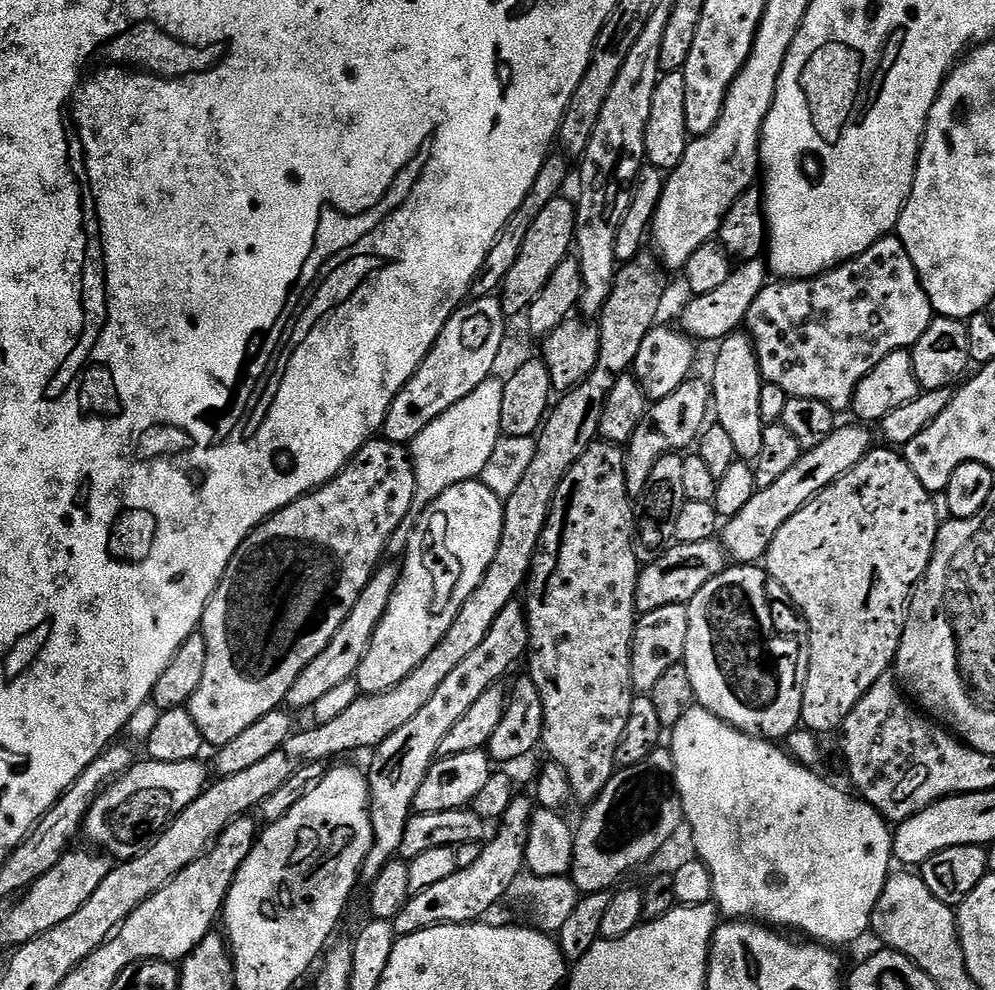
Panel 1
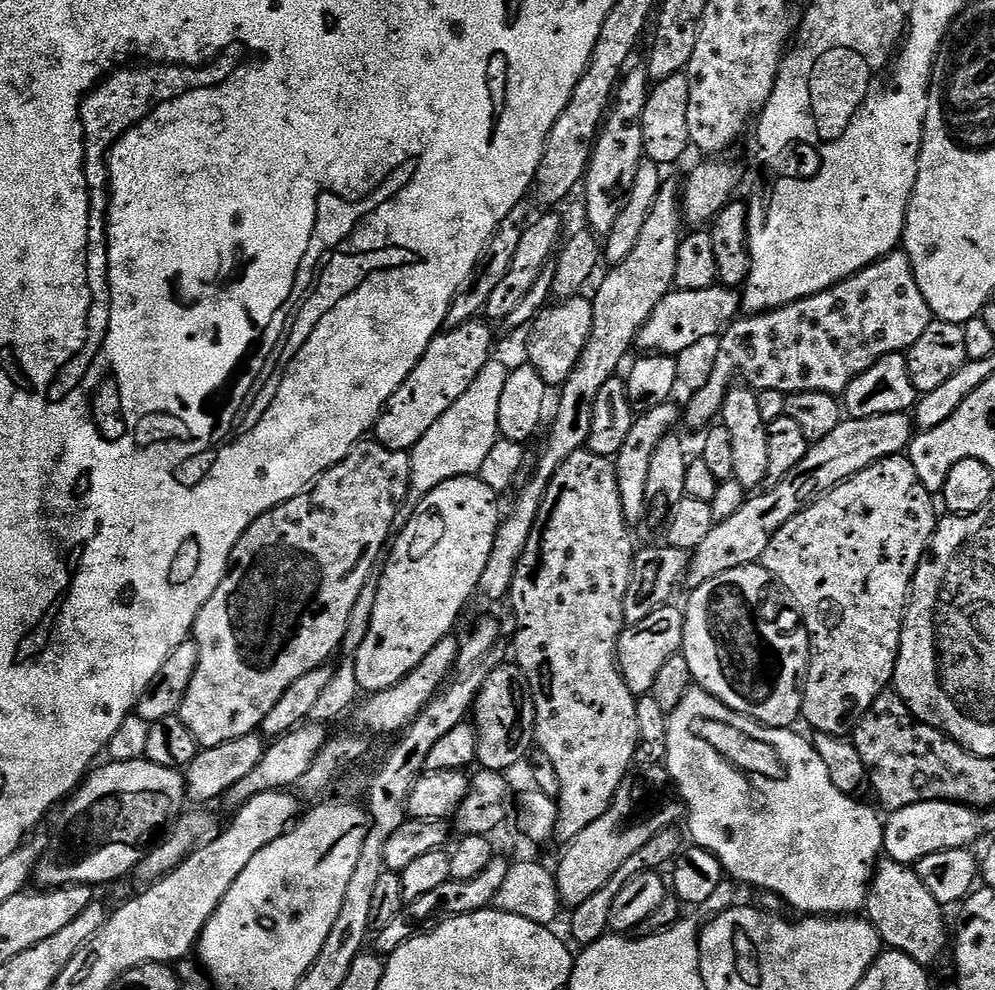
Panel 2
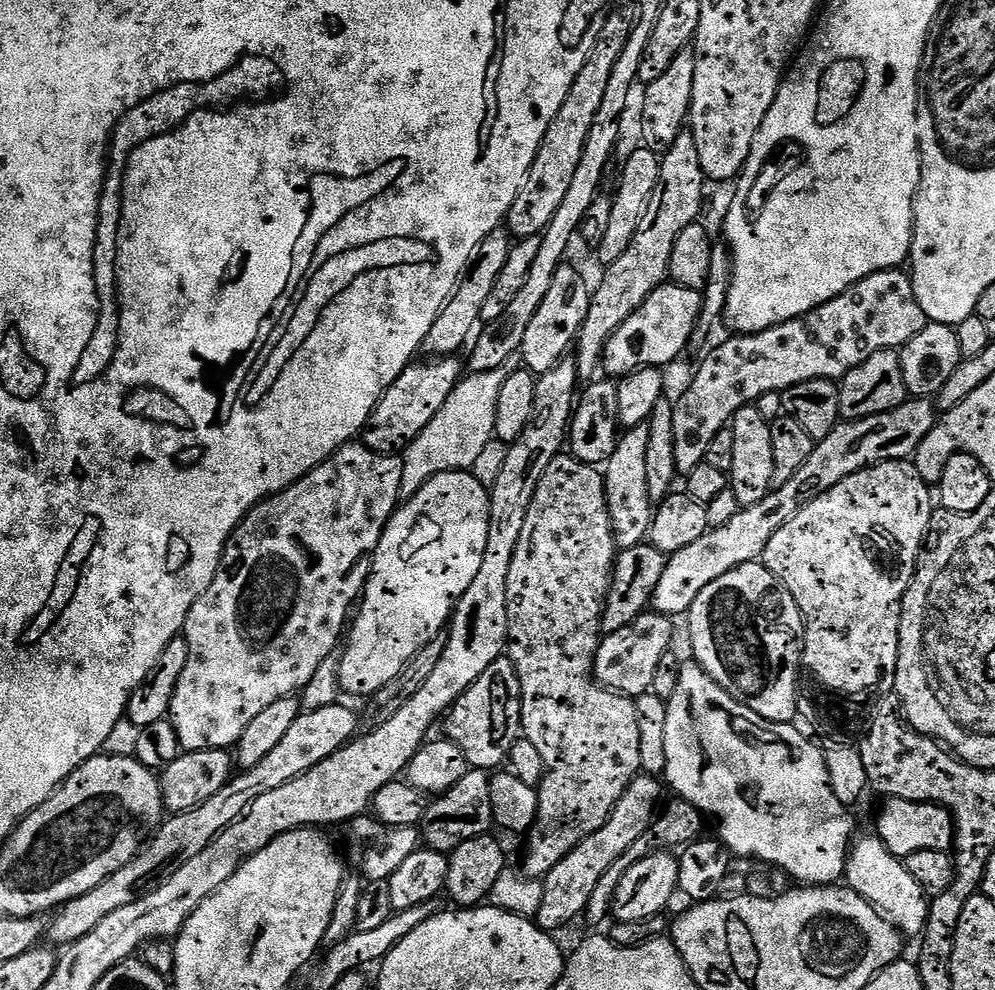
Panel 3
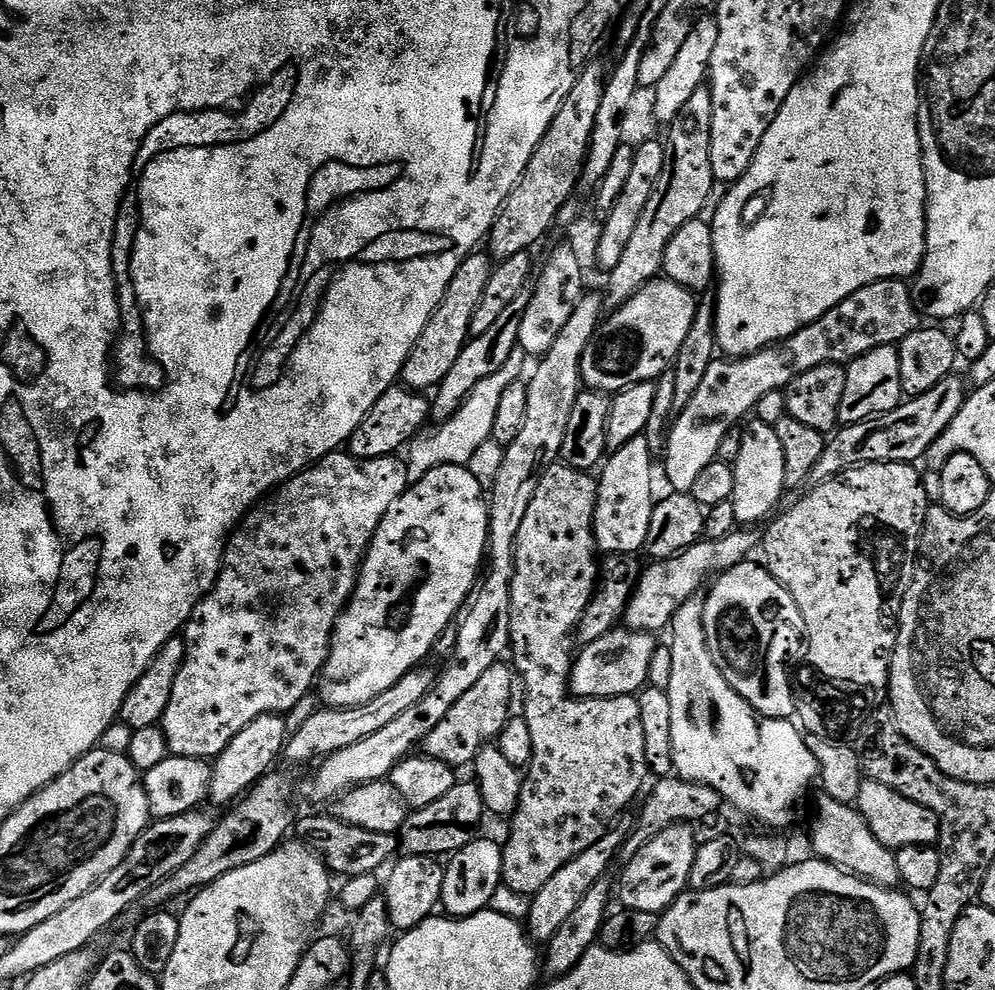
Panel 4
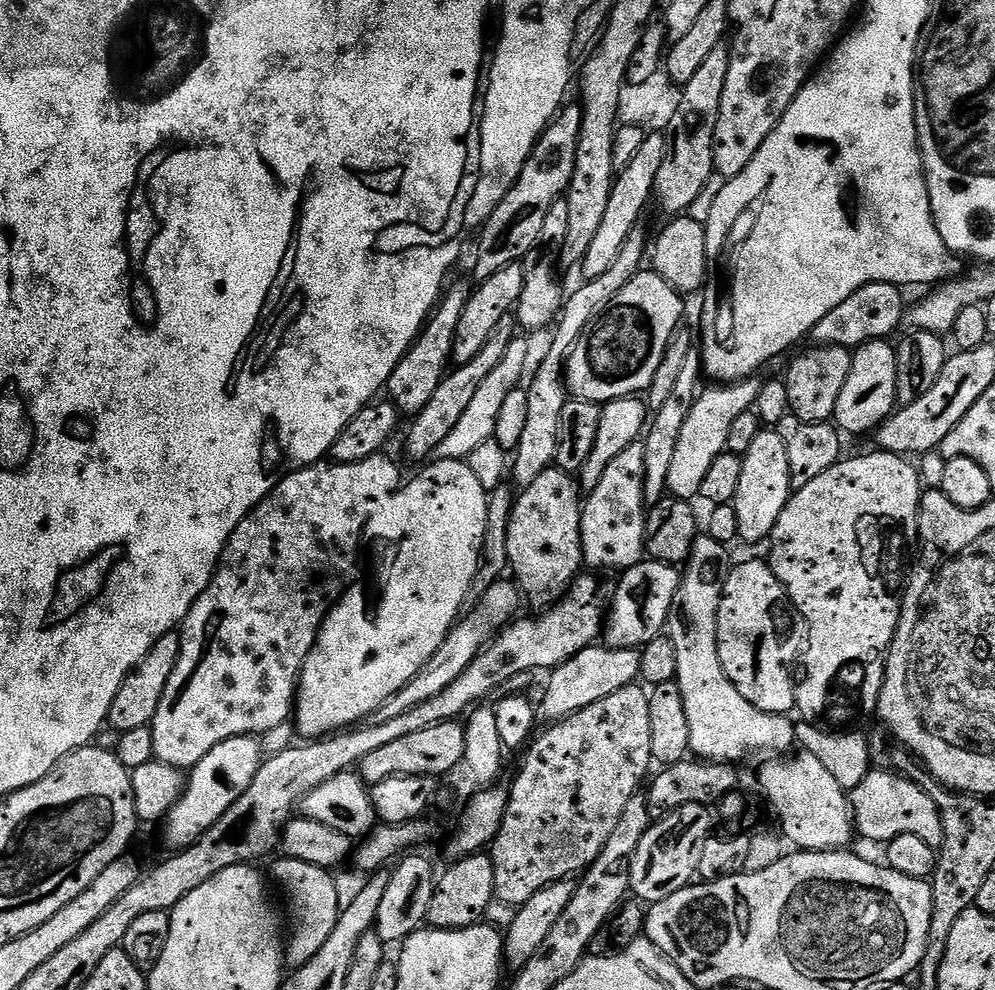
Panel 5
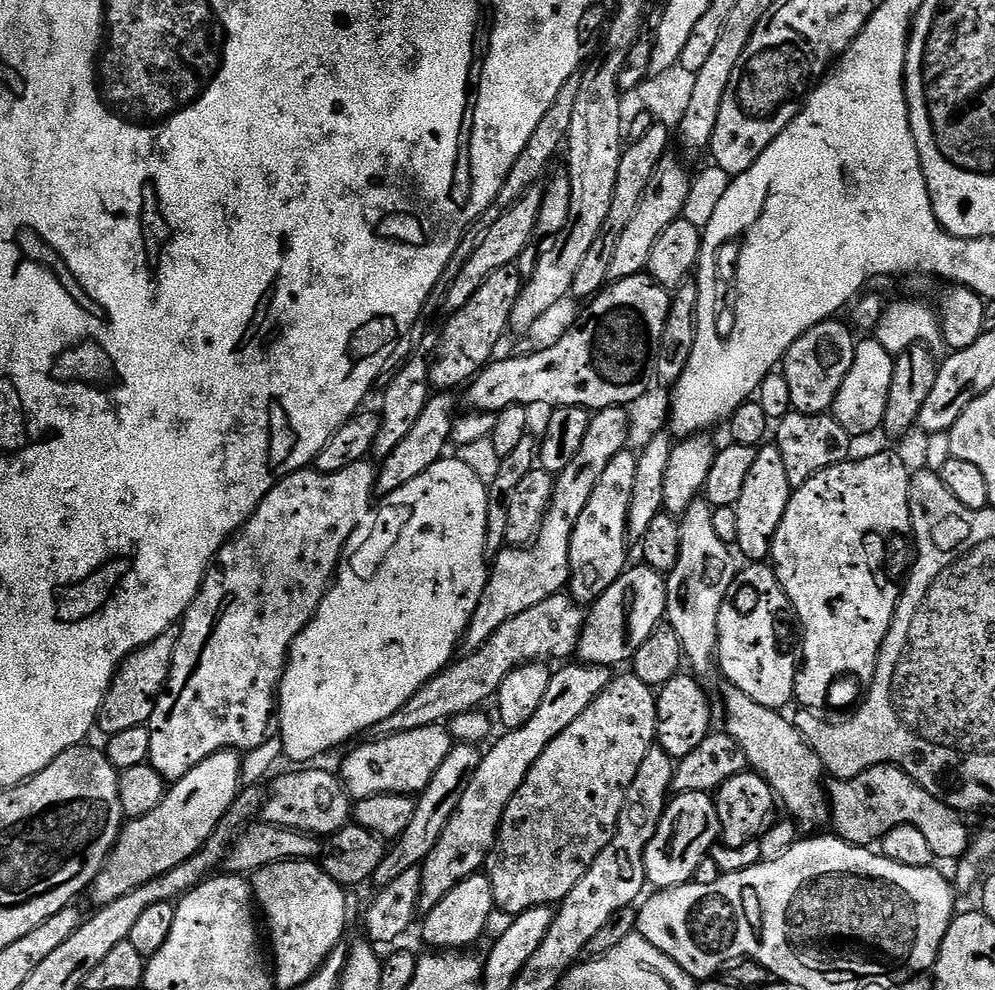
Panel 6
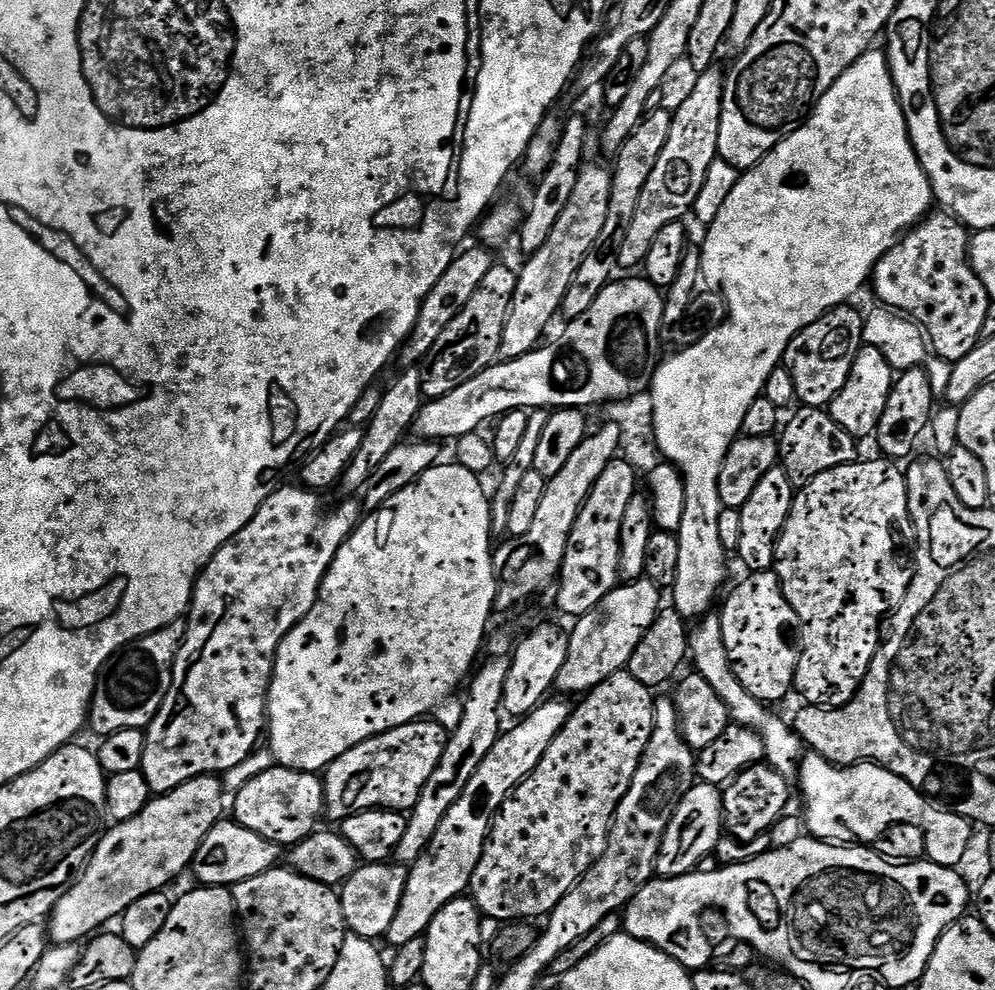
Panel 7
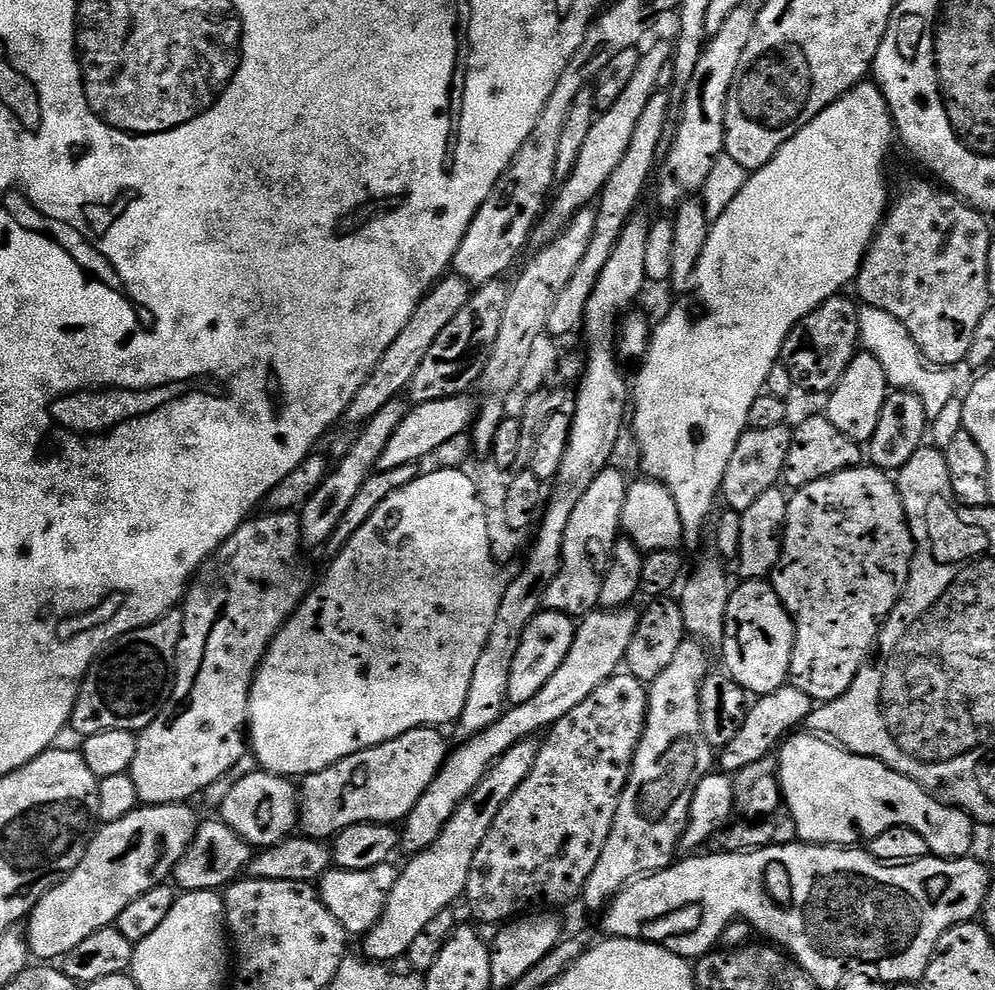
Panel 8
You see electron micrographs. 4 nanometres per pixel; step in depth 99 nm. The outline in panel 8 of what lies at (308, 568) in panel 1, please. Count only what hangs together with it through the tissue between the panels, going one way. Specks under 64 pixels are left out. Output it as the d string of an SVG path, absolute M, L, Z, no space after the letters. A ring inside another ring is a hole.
M265 511L265 516L257 515L255 518L249 518L240 525L240 528L226 543L221 544L203 564L200 565L199 572L196 573L187 589L186 595L182 601L182 611L184 613L184 629L180 645L176 651L176 679L172 682L172 693L168 701L164 703L164 709L146 726L136 738L136 749L134 750L134 762L130 769L130 775L134 786L138 790L140 804L147 806L150 804L183 804L191 801L191 796L199 797L210 786L210 782L215 782L217 778L222 778L238 758L246 755L246 733L248 726L248 703L252 693L252 679L260 669L260 663L264 660L264 655L268 652L268 645L271 644L275 636L300 607L301 600L306 595L306 587L300 581L300 552L302 545L300 543L300 517L295 511L273 512Z

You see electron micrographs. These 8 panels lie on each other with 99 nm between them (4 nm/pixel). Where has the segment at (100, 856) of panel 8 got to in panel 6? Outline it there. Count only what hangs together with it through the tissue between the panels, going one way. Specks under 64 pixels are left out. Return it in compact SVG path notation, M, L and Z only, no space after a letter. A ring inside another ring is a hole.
M239 751L219 752L206 762L198 762L190 774L175 781L165 791L162 802L137 820L128 820L121 827L108 861L104 869L96 876L90 889L93 905L109 904L114 898L122 898L130 894L130 890L138 890L138 886L146 886L154 878L166 874L166 870L174 870L182 862L186 862L193 854L212 837L212 831L218 827L220 820L228 813L242 791L240 782Z

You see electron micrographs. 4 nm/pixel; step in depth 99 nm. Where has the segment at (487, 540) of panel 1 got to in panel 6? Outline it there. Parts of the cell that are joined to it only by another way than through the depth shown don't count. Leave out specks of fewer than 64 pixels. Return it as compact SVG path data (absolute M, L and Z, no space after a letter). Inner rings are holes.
M455 458L439 460L426 474L418 474L414 482L406 482L398 490L387 493L384 500L375 509L374 515L367 522L356 527L354 534L344 544L344 552L340 555L340 564L336 567L336 575L322 598L318 610L312 615L312 620L296 636L295 642L288 649L288 659L284 665L284 673L280 679L278 689L278 724L280 732L278 738L284 747L284 756L292 759L296 766L304 766L309 762L316 762L319 756L335 750L339 744L347 740L355 741L359 732L375 729L394 710L406 706L410 698L428 680L435 678L443 668L447 668L457 655L464 639L464 631L468 629L470 618L486 590L486 582L490 571L489 561L486 559L486 506L488 505L488 485L483 484L474 471Z

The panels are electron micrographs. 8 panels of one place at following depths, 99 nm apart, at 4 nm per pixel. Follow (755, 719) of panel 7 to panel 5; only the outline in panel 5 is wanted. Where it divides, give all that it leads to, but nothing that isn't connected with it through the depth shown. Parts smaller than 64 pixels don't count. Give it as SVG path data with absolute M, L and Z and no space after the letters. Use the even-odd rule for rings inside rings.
M801 751L799 753L800 757L797 760L770 760L774 758L768 758L764 765L760 768L760 788L764 791L764 796L766 799L772 803L772 808L776 811L776 816L780 819L780 828L779 831L782 833L783 839L787 841L793 849L803 850L806 852L839 852L841 850L847 849L848 844L852 840L852 836L857 835L856 822L852 814L852 802L849 796L849 793L842 786L838 786L838 781L830 775L830 770L826 770L826 766L822 766L822 762L818 762L818 758L814 758L814 754L810 754L806 751Z

